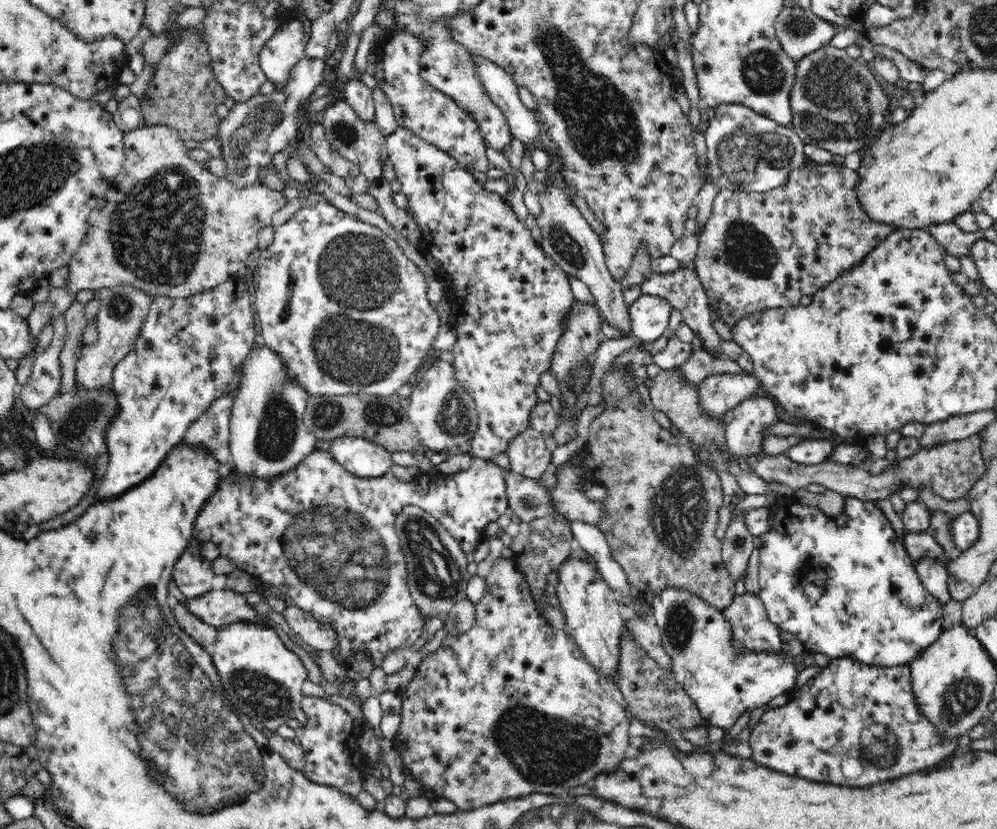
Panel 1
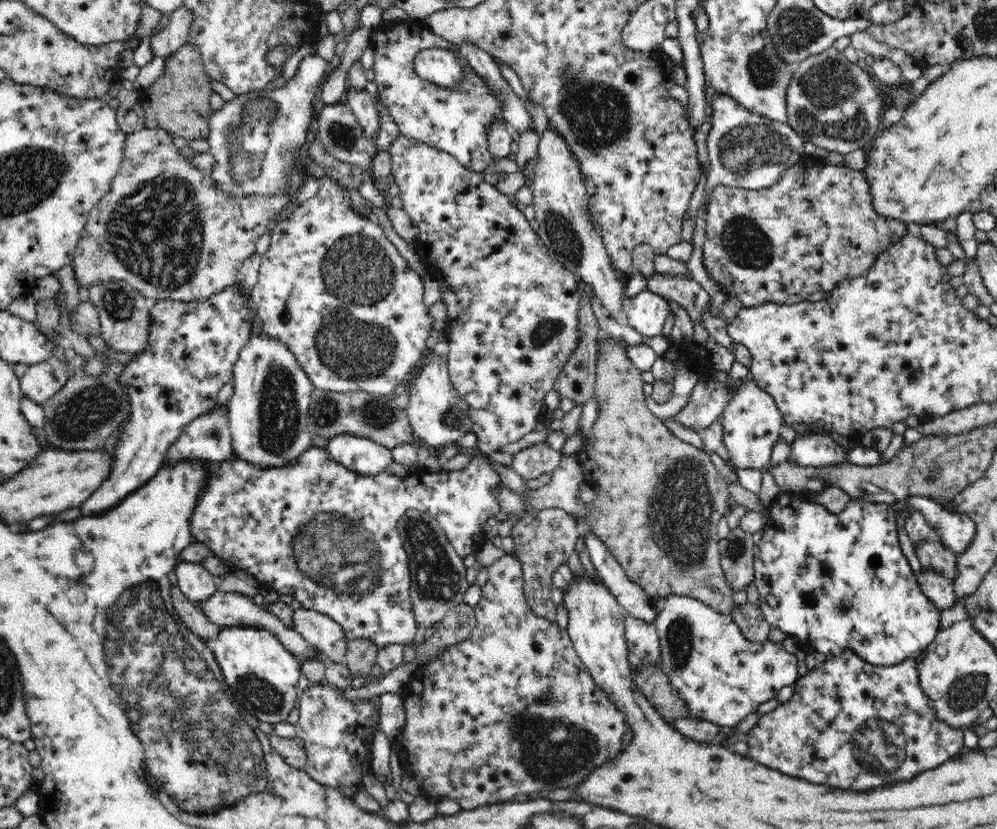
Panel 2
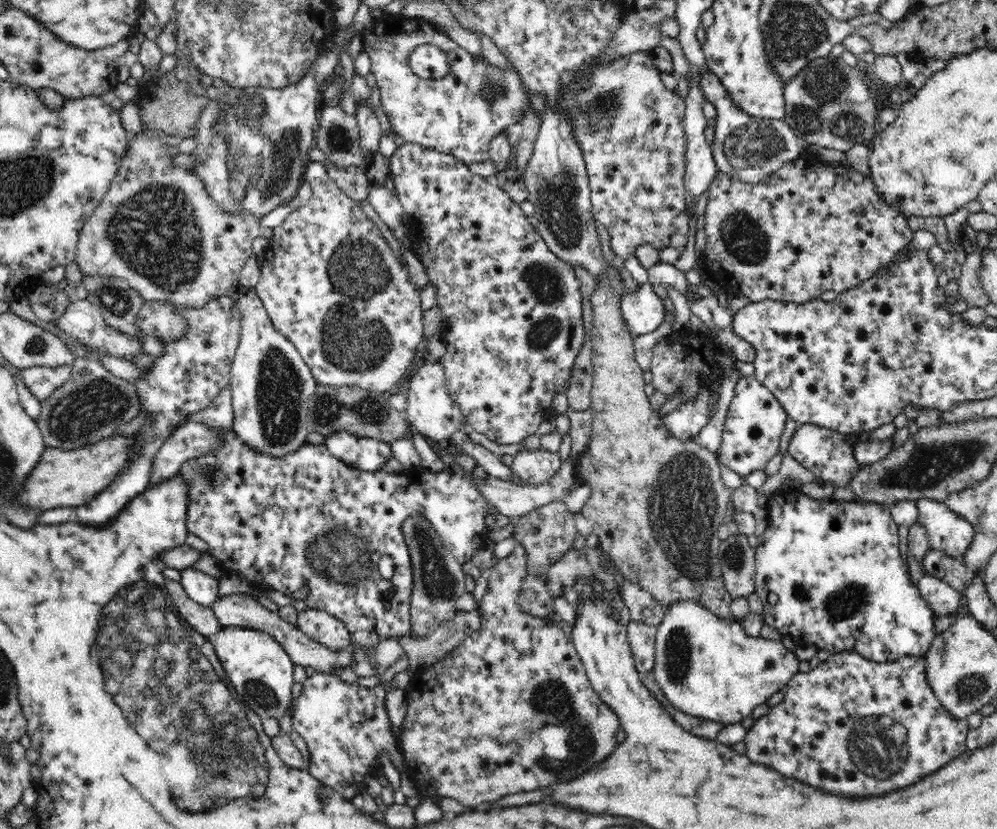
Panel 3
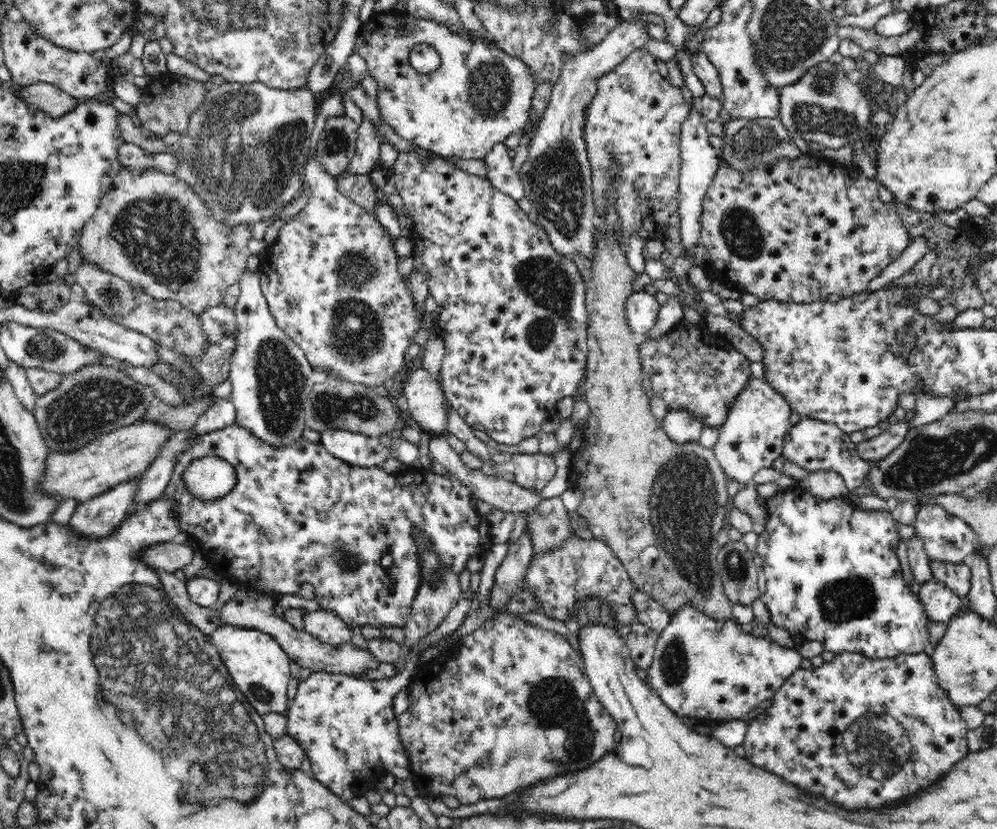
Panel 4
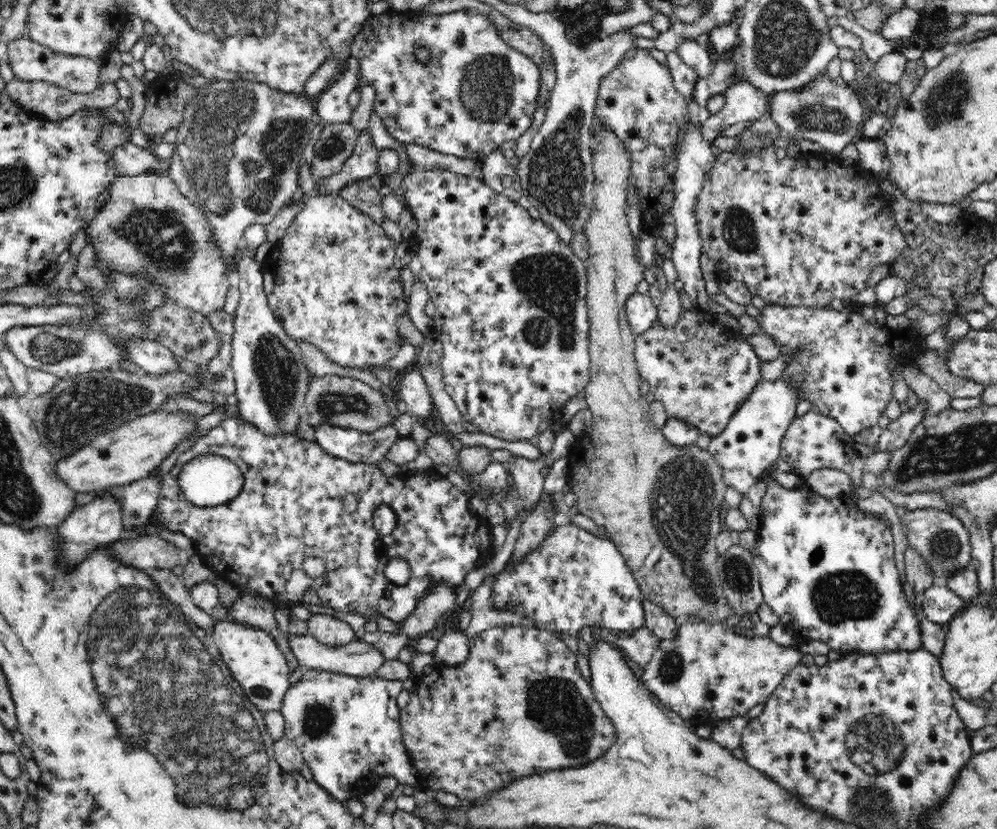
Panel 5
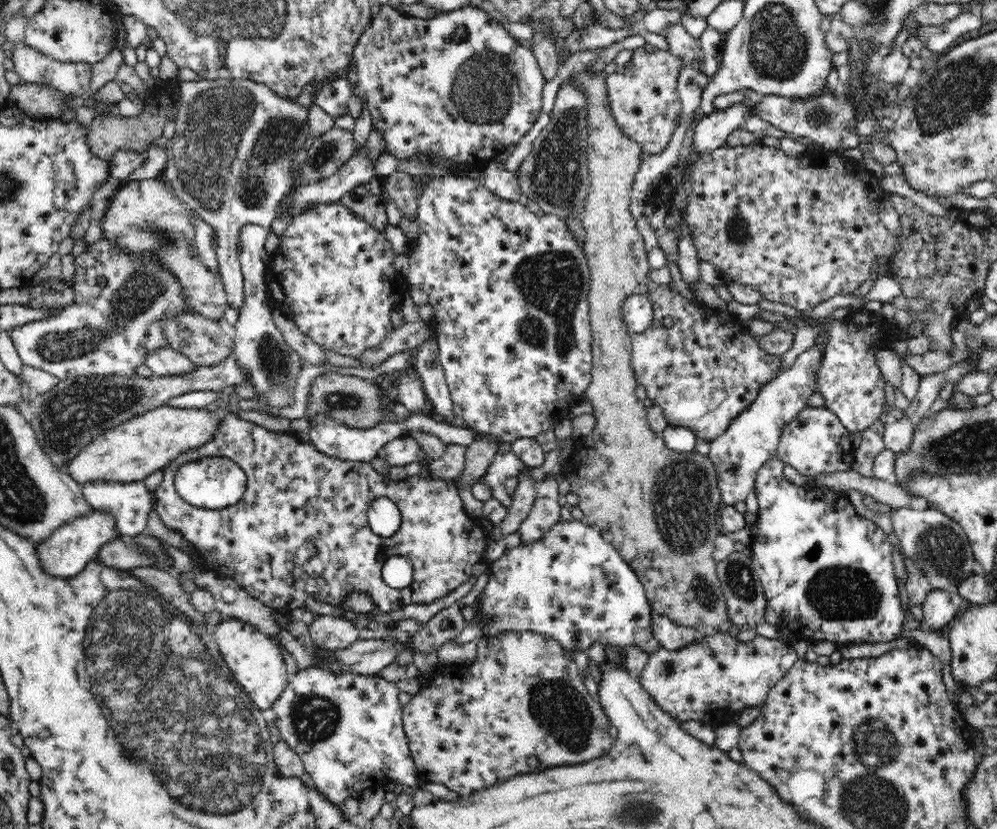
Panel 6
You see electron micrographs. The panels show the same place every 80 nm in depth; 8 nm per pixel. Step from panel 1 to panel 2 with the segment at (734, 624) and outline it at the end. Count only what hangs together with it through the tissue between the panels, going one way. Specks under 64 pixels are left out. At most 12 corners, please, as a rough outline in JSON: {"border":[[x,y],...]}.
{"border":[[747,601],[730,615],[747,640],[768,640],[771,624]]}

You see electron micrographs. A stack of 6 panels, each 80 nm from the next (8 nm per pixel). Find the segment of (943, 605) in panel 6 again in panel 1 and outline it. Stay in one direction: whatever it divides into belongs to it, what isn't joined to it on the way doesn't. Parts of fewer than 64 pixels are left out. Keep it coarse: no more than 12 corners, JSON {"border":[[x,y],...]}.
{"border":[[938,559],[914,560],[926,590],[943,605],[950,601],[947,568]]}

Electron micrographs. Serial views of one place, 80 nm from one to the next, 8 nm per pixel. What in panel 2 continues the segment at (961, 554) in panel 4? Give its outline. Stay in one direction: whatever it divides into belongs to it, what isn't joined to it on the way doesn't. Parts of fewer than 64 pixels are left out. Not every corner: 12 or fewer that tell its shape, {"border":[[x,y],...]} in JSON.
{"border":[[910,496],[937,540],[954,554],[974,540],[976,523],[938,501]]}

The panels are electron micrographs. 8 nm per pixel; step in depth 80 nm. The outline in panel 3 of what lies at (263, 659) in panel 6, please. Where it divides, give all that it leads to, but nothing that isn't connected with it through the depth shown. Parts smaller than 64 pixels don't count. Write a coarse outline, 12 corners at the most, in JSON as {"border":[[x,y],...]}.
{"border":[[266,631],[209,638],[260,719],[290,707],[294,663]]}

